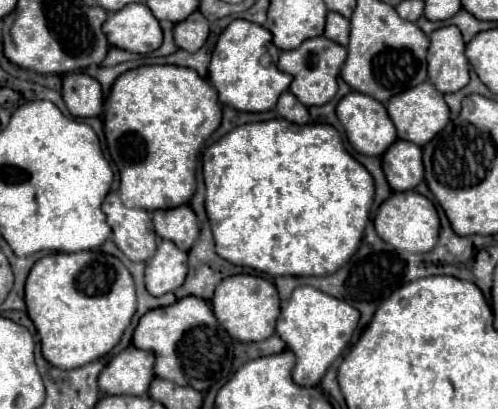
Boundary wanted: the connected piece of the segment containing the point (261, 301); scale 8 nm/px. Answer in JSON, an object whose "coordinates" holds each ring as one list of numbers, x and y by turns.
{"coordinates":[[238,274,218,284,212,298,212,310,218,322,226,328,226,332,232,338,240,342,260,342,274,334,276,318,280,314,280,296,276,286,266,278,252,276,252,274]]}

